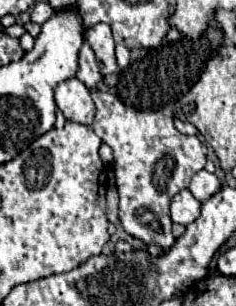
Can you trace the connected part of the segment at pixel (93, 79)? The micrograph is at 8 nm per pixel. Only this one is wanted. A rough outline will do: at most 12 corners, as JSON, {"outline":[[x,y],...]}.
{"outline":[[85,40],[79,54],[79,78],[89,90],[109,90],[95,54]]}

